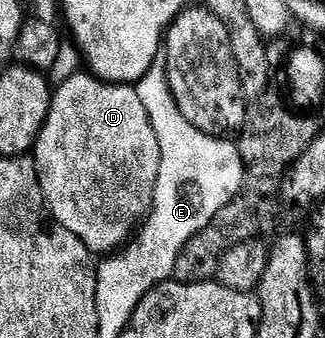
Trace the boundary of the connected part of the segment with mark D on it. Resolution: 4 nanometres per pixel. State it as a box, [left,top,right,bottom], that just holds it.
[33,72,161,255]

